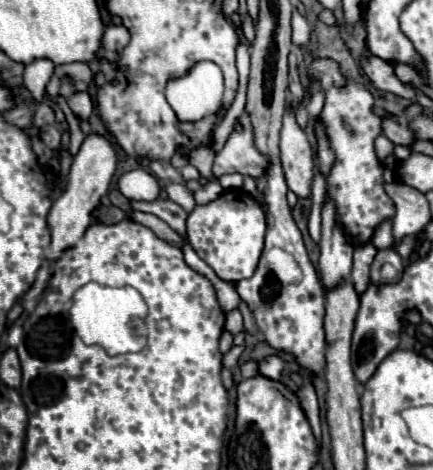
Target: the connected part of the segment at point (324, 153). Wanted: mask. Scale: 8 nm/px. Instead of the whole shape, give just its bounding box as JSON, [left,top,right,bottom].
[316,122,334,174]

